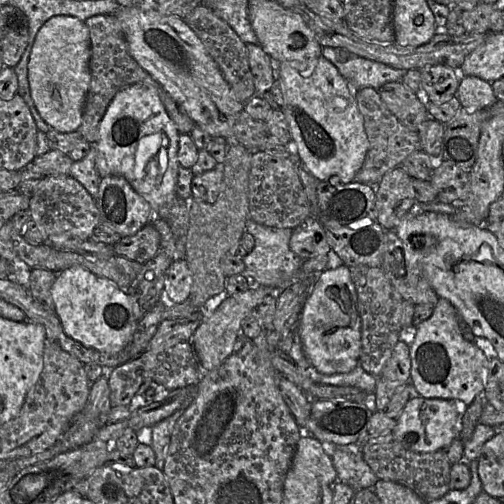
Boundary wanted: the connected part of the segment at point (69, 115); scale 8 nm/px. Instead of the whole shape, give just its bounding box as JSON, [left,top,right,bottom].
[28,16,91,133]

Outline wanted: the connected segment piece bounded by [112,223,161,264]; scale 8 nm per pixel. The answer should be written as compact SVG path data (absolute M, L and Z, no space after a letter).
M148 223L134 235L122 237L112 247L116 255L143 264L158 253L160 239L157 229Z

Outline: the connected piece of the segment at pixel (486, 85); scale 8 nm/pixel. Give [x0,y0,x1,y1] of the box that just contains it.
[456,76,497,112]

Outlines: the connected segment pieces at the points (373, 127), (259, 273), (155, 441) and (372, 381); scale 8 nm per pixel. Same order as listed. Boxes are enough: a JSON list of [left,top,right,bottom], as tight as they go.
[[354,88,420,186],[241,219,303,287],[151,387,195,471],[305,364,377,397]]

